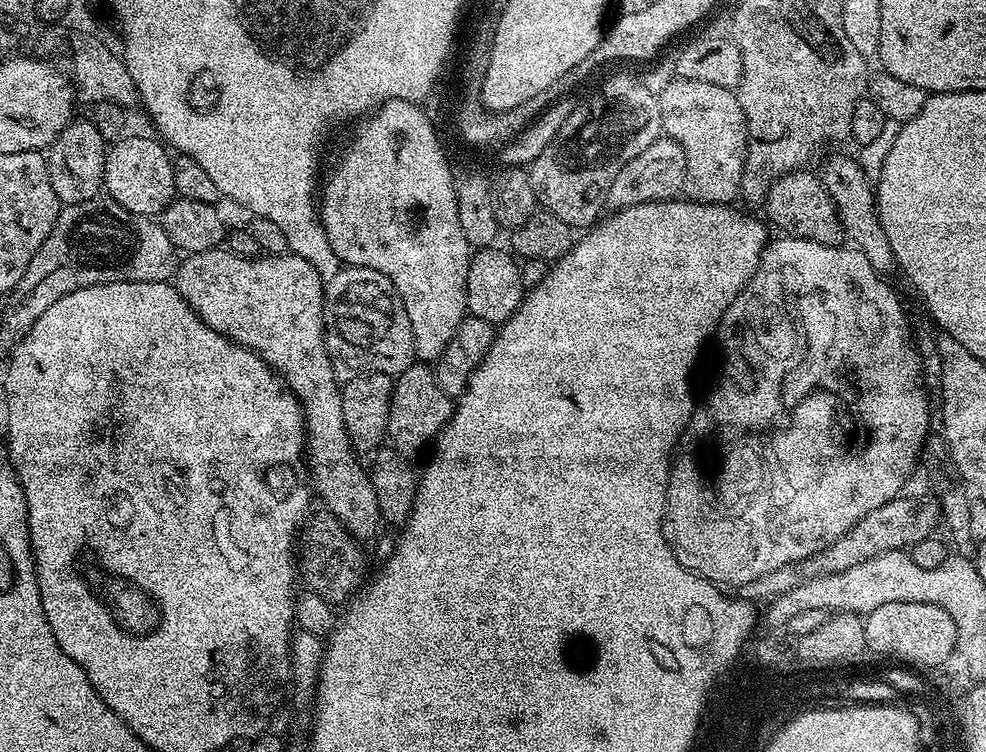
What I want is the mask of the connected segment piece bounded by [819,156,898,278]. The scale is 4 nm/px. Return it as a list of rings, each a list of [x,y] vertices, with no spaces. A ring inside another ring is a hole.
[[[832,156],[825,162],[824,172],[819,173],[819,178],[834,202],[836,213],[840,215],[845,237],[859,248],[862,254],[866,254],[870,266],[874,266],[879,276],[892,278],[892,275],[897,275],[894,250],[890,250],[890,238],[886,238],[886,230],[882,230],[880,215],[876,213],[874,184],[860,167],[860,161],[852,156]]]

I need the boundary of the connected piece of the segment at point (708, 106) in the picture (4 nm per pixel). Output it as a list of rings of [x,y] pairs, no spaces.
[[[675,78],[665,83],[659,102],[663,135],[678,142],[686,154],[683,195],[700,204],[735,201],[740,196],[740,183],[748,153],[746,118],[735,91],[714,86],[710,82]]]

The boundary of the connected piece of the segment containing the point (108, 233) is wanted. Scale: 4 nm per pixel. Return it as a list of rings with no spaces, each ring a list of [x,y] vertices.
[[[104,194],[97,196],[95,200],[78,202],[77,204],[66,204],[61,207],[58,218],[54,222],[54,230],[50,230],[46,242],[42,242],[38,254],[34,254],[34,258],[30,258],[30,266],[26,266],[26,274],[22,274],[22,279],[18,282],[18,286],[7,293],[6,300],[8,300],[8,305],[4,308],[4,324],[13,332],[13,337],[19,338],[30,330],[30,326],[34,326],[34,322],[38,322],[38,318],[42,318],[42,314],[46,310],[50,310],[50,306],[54,306],[54,302],[58,302],[58,298],[66,298],[66,294],[74,294],[74,290],[82,290],[86,286],[98,286],[99,284],[109,284],[110,282],[167,281],[175,273],[177,267],[178,249],[170,242],[166,230],[153,217],[130,214],[130,210],[118,206],[118,202],[114,202]]]

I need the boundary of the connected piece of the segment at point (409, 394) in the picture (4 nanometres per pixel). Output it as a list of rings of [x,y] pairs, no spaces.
[[[414,362],[409,368],[398,373],[392,385],[387,443],[398,454],[416,458],[447,426],[453,407],[453,397],[448,396],[442,386],[438,386],[435,371],[427,363]]]

